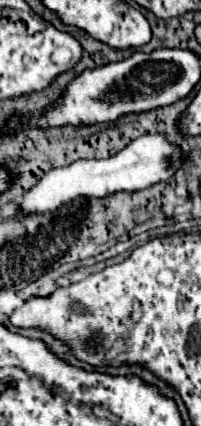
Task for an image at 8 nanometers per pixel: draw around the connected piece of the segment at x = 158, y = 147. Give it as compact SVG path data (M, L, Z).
M143 135L129 143L123 151L109 159L79 159L63 169L49 171L31 191L27 191L21 199L21 213L47 213L55 211L59 205L73 201L77 195L81 197L107 197L117 191L139 191L151 187L159 181L169 179L175 169L181 165L181 151L173 147L163 135Z

